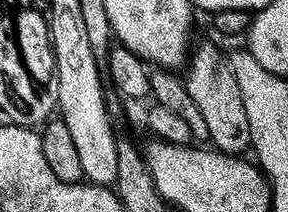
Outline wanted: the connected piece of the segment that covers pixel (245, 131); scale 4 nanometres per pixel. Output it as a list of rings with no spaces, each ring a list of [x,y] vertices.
[[[211,41],[198,43],[186,67],[186,82],[194,105],[198,105],[206,121],[207,142],[223,155],[243,156],[251,148],[252,138],[250,120],[246,118],[246,105],[242,101],[242,89],[238,89],[234,69],[230,69],[225,52]]]

